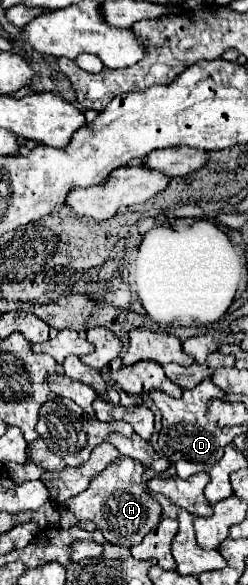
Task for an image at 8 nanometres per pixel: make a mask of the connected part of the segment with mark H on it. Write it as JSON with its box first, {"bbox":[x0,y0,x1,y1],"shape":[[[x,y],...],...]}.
{"bbox":[59,456,161,546],"shape":[[[121,456],[117,458],[109,468],[105,468],[85,492],[79,496],[67,500],[59,506],[61,512],[61,528],[71,528],[81,520],[91,520],[97,524],[97,528],[103,532],[105,540],[111,544],[121,546],[135,546],[139,544],[145,534],[149,534],[153,528],[157,528],[161,520],[161,506],[157,500],[151,498],[145,482],[143,482],[143,464]]]}

